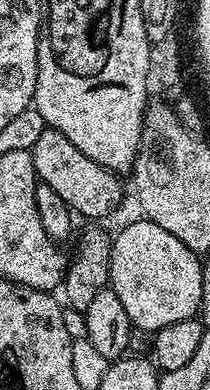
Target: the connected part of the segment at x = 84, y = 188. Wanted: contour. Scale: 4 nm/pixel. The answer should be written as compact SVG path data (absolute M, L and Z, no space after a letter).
M47 130L40 133L36 145L29 151L34 162L35 176L48 185L70 207L75 216L83 215L86 221L102 221L122 203L122 183L115 172L104 169L104 165L96 165L92 157L84 157L68 137L59 131Z

